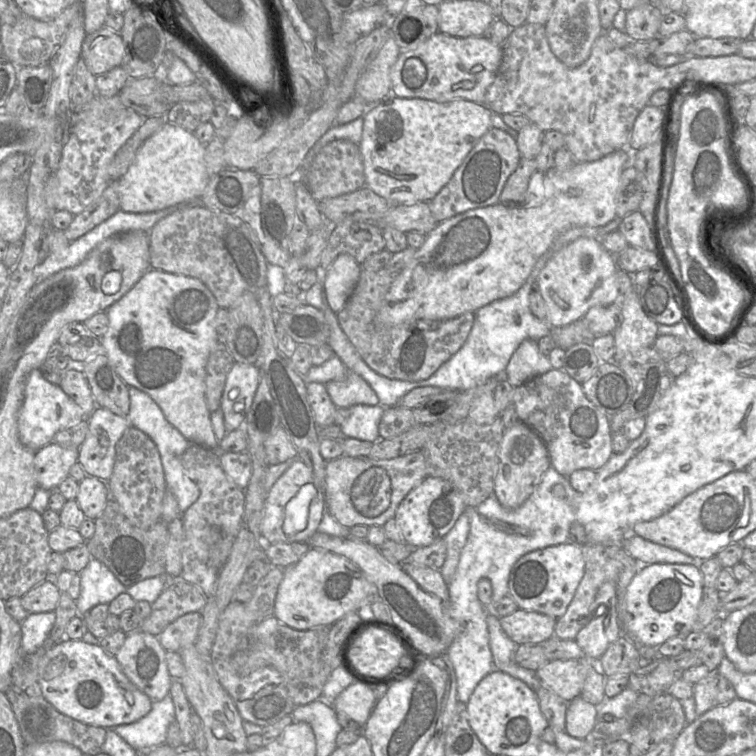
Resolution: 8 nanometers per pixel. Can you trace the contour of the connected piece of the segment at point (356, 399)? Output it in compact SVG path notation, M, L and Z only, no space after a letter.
M349 371L343 380L326 383L328 394L336 407L350 408L357 404L380 405L372 387L358 374Z

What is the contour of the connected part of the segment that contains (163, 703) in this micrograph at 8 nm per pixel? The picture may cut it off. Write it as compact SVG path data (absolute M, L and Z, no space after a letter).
M168 694L159 701L153 701L151 710L139 720L106 729L113 729L137 751L147 751L166 743L168 727L173 721L175 721L175 707L172 697Z

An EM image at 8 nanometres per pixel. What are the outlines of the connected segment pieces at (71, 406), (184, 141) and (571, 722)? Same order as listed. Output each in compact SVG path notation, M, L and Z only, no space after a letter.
M38 369L32 370L26 379L24 399L17 415L17 430L21 443L35 452L52 442L54 435L85 418L82 409L60 388L46 381Z
M165 123L138 149L127 172L120 178L120 210L129 213L157 212L192 199L200 199L210 176L205 164L205 146L194 135L179 126Z
M582 696L568 702L565 731L572 737L583 739L590 737L597 723L596 706Z

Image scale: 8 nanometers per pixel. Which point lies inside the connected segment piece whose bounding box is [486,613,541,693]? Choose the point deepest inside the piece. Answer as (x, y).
(502, 647)

